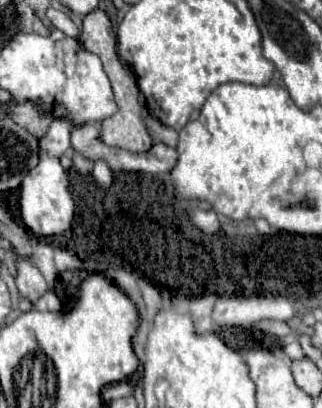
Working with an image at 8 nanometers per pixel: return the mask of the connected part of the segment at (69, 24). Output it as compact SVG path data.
M48 8L46 10L46 18L50 20L50 24L58 30L62 30L64 34L68 34L70 38L78 38L80 36L80 30L76 26L76 22L62 10L54 10L54 8Z

